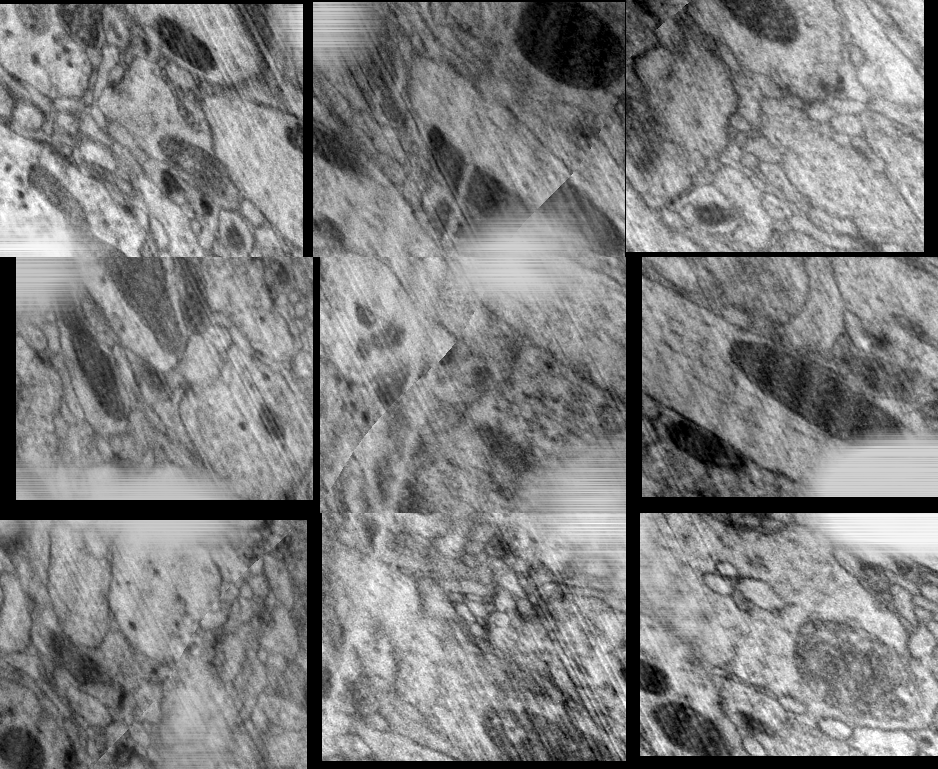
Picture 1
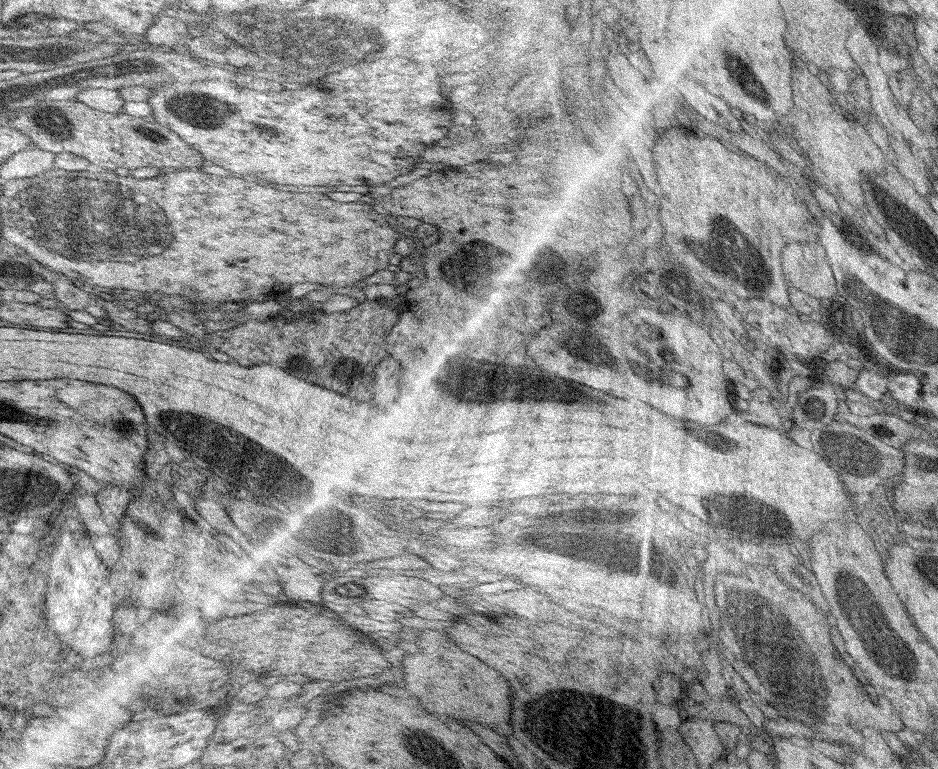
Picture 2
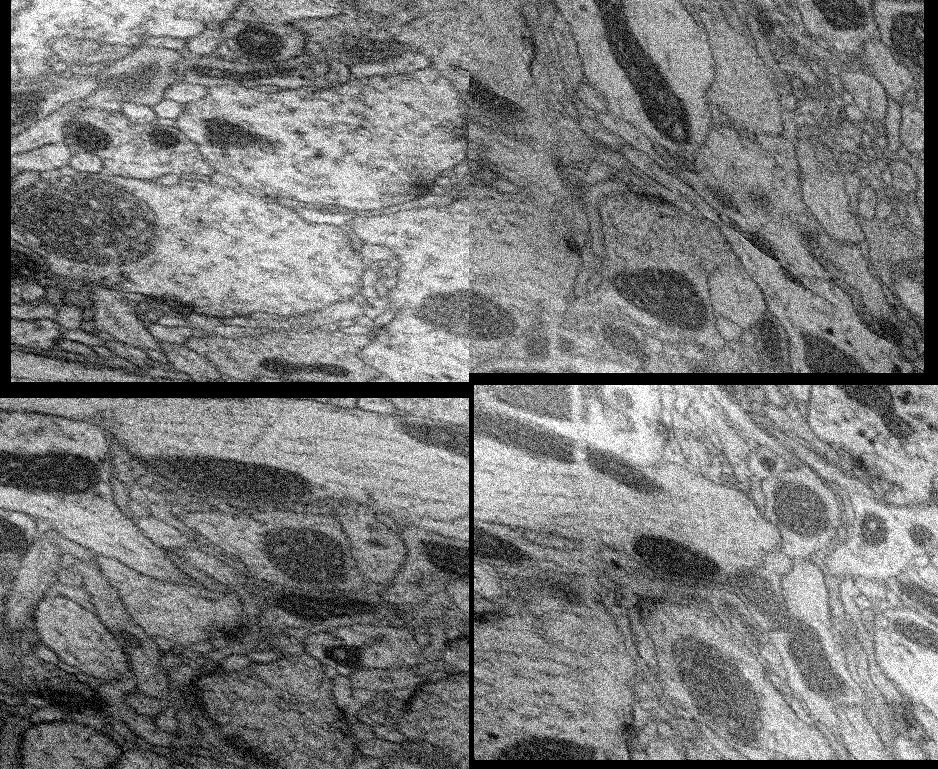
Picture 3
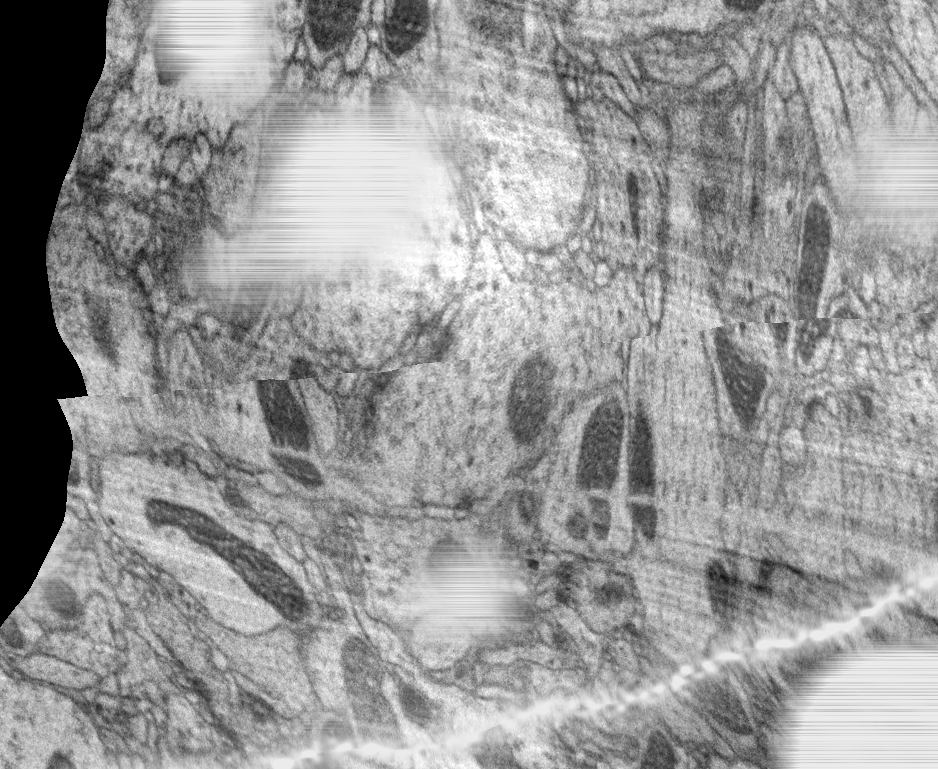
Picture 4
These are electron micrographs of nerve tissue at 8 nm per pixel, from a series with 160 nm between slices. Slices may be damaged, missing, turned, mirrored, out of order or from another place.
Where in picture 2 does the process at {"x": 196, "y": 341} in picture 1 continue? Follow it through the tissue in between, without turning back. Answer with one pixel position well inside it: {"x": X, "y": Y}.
{"x": 808, "y": 268}

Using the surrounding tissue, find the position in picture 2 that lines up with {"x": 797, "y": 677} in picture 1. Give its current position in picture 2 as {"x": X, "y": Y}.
{"x": 134, "y": 191}

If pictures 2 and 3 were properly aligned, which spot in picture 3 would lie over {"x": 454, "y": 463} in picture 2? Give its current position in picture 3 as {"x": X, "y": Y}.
{"x": 424, "y": 491}

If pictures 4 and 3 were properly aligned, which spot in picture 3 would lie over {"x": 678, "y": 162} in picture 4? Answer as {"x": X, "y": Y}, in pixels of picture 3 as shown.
{"x": 244, "y": 428}

